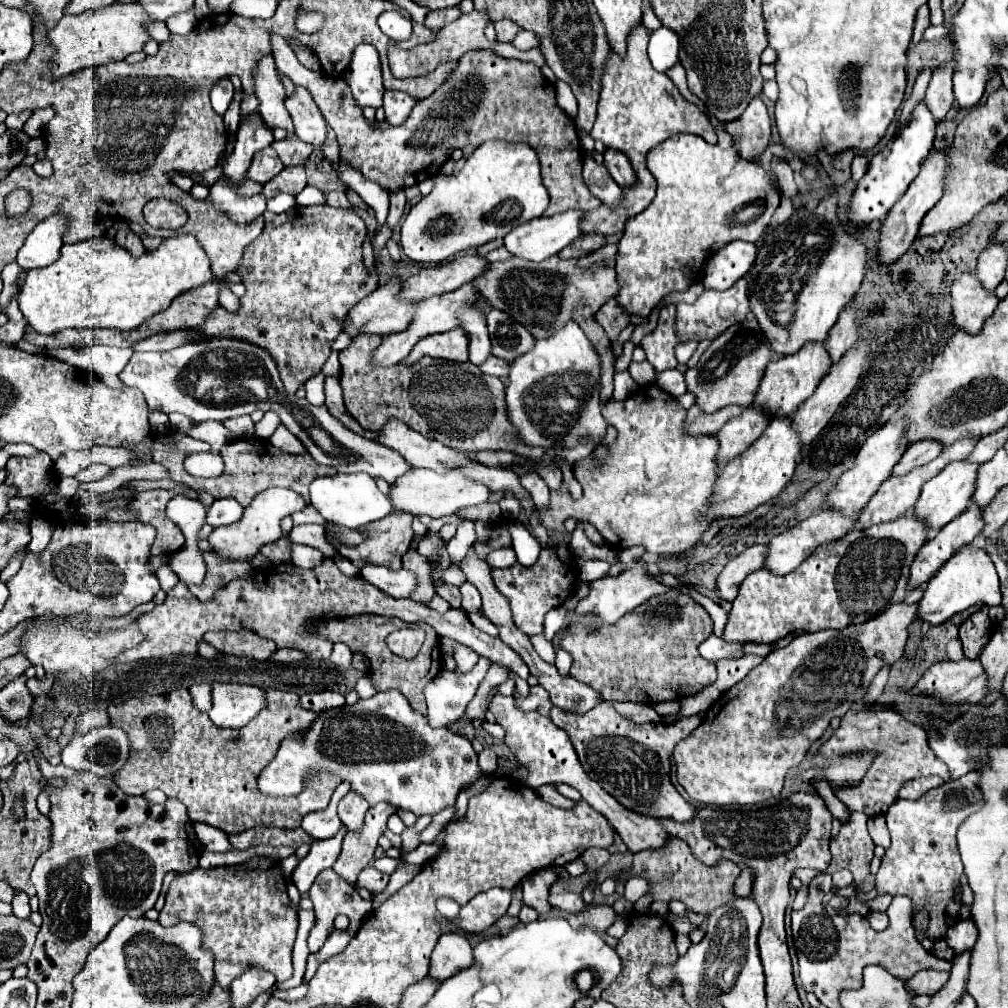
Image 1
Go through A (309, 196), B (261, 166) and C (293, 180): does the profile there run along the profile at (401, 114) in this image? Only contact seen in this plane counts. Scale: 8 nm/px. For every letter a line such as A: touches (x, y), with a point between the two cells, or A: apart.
A: apart
B: apart
C: apart

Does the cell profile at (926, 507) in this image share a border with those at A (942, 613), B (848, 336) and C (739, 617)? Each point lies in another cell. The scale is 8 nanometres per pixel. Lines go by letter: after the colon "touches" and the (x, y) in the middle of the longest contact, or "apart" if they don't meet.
A: apart
B: apart
C: touches (922, 520)

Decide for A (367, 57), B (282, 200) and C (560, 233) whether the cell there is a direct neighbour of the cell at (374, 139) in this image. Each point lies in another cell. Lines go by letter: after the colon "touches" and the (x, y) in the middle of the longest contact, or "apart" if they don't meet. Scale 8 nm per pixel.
A: touches (351, 93)
B: apart
C: touches (565, 211)

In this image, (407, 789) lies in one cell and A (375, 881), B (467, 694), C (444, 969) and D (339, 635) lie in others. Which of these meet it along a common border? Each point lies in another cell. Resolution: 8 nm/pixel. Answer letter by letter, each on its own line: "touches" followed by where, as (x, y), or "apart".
A: apart
B: touches (433, 726)
C: apart
D: touches (405, 699)

